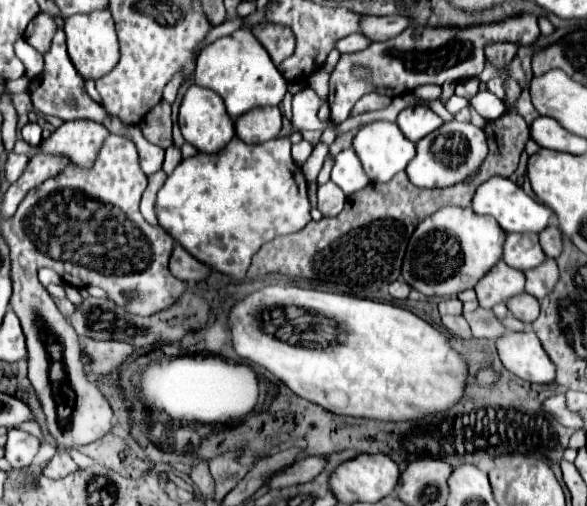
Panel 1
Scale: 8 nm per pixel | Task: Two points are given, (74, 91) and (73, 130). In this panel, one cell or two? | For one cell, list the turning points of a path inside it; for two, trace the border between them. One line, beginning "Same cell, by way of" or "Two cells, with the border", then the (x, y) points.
Two cells, with the border (64, 122), (83, 118), (91, 119), (103, 123), (109, 129), (110, 133)

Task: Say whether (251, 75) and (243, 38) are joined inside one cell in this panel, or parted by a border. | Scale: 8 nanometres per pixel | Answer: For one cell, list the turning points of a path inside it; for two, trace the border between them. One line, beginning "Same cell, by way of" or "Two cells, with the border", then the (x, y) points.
Same cell, by way of (252, 74)

